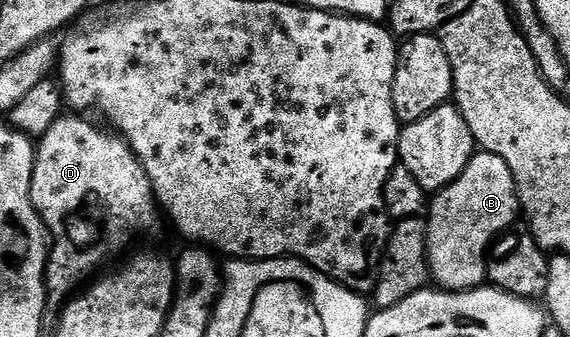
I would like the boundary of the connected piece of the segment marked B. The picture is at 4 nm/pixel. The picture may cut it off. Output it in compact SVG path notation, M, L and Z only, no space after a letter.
M484 150L474 151L463 174L436 193L432 200L425 233L425 254L432 283L446 292L482 287L487 280L485 251L489 243L497 232L511 227L521 212L515 178L507 162Z

